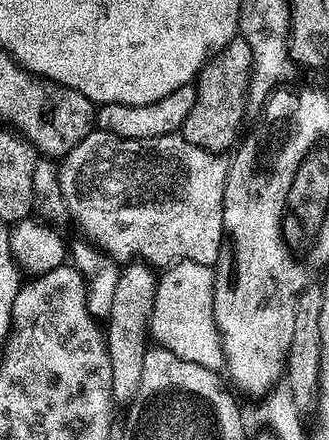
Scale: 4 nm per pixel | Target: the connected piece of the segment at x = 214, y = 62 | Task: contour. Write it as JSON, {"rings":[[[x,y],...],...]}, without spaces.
{"rings":[[[237,35],[199,70],[199,75],[193,82],[193,111],[189,111],[181,130],[181,136],[193,143],[193,147],[201,147],[201,151],[213,154],[226,154],[236,148],[241,137],[239,128],[243,125],[243,116],[248,116],[249,113],[247,94],[251,87],[252,67],[253,51],[250,49],[250,40],[246,36]]]}

